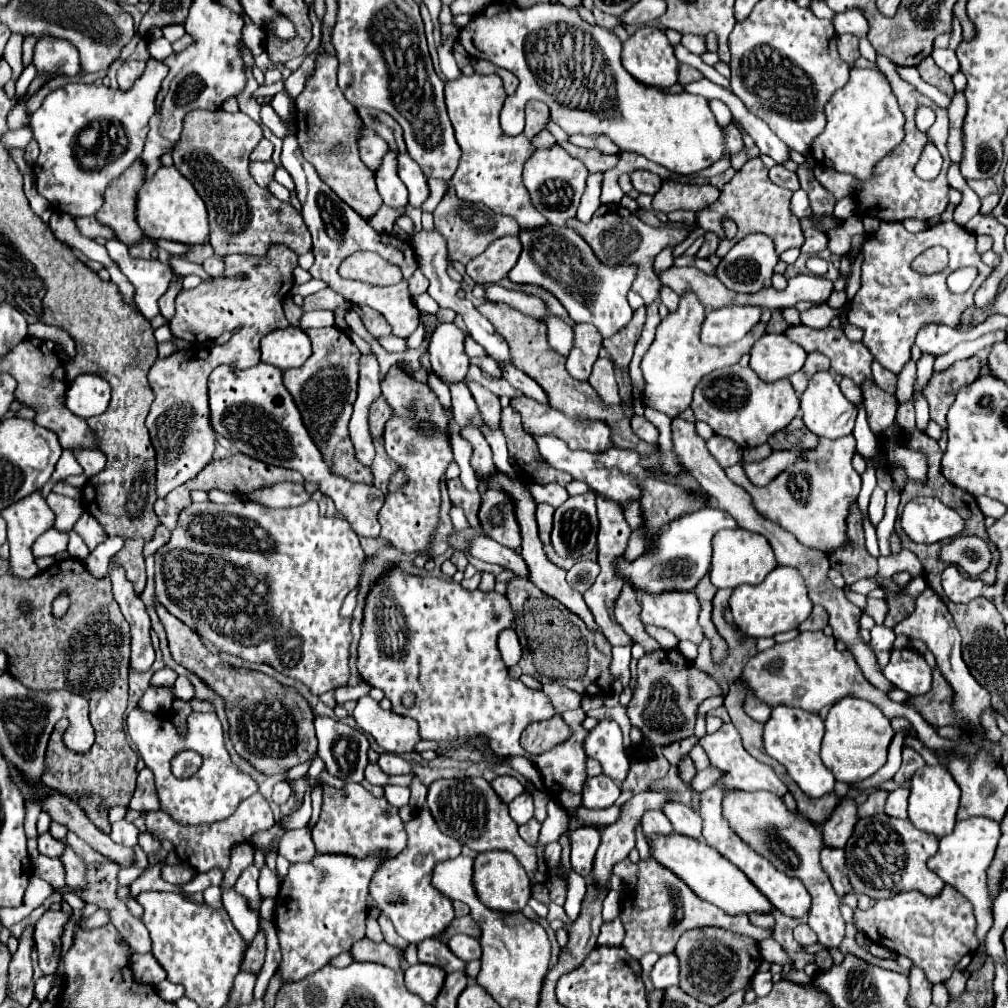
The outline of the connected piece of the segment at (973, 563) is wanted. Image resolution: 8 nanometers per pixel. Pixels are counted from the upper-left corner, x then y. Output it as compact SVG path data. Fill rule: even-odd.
M959 536L951 544L941 548L941 560L955 564L970 576L975 577L989 566L991 552L981 538Z

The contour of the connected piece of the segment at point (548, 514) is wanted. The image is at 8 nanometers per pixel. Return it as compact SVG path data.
M537 504L537 524L539 524L539 538L543 544L549 544L549 534L553 526L553 512L549 504Z

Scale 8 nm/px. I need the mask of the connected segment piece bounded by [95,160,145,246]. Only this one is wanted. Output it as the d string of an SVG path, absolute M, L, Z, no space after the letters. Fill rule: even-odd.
M135 160L119 178L115 178L105 190L105 202L95 214L97 220L115 230L119 242L127 246L139 244L143 232L135 226L135 194L139 182L145 178L145 164Z

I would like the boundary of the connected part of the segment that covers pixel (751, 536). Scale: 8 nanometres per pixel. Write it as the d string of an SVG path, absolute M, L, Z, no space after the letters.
M721 530L713 538L713 562L711 562L711 582L717 588L737 588L741 584L761 584L765 576L777 566L773 550L761 534L737 530Z

